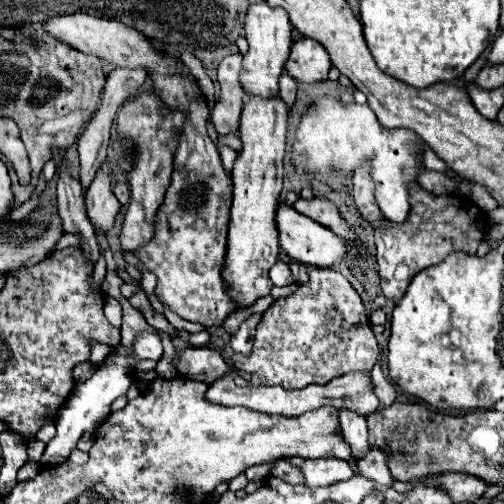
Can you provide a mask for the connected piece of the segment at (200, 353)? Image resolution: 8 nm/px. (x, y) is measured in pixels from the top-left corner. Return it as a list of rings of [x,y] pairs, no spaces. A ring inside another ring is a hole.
[[[186,348],[178,356],[176,368],[178,368],[180,376],[200,380],[206,384],[212,384],[214,380],[218,380],[226,374],[238,372],[236,368],[226,364],[226,360],[222,358],[222,354],[218,350],[210,350],[210,348]]]

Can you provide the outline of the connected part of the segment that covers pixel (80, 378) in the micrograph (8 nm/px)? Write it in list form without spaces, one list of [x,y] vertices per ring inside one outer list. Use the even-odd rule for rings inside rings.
[[[90,362],[81,363],[74,368],[73,377],[77,382],[83,382],[92,376],[94,370],[95,368]]]

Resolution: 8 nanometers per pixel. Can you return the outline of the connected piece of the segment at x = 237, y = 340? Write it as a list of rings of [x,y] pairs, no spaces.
[[[252,314],[248,316],[248,320],[242,322],[240,330],[232,336],[232,348],[234,352],[240,354],[250,354],[252,352],[252,344],[254,344],[254,330],[260,322],[260,314]]]

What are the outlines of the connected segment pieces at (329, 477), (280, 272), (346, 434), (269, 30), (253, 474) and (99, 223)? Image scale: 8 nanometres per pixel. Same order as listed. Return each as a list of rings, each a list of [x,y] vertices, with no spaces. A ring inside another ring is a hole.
[[[336,456],[304,460],[302,472],[306,478],[306,486],[330,486],[334,482],[348,480],[354,476],[348,462],[340,460]]]
[[[278,262],[270,268],[270,280],[274,282],[274,286],[288,286],[288,284],[294,282],[290,268],[284,262]]]
[[[340,414],[340,428],[338,432],[346,440],[346,444],[352,448],[352,454],[356,460],[364,458],[366,452],[370,450],[368,446],[368,428],[366,428],[366,418],[360,418],[360,414]]]
[[[266,2],[252,4],[246,14],[246,40],[250,44],[250,50],[244,54],[242,60],[242,74],[240,74],[240,86],[250,96],[262,96],[262,98],[274,98],[280,92],[278,78],[282,74],[282,66],[288,60],[290,54],[290,32],[292,24],[288,20],[288,14],[282,8],[270,8]]]
[[[274,462],[272,464],[258,464],[258,466],[252,466],[252,468],[248,468],[246,470],[246,476],[248,476],[248,480],[264,480],[268,474],[270,474],[270,470],[274,468]]]
[[[108,162],[102,164],[98,170],[94,182],[86,190],[86,214],[88,220],[92,222],[94,230],[106,234],[116,220],[116,214],[120,212],[122,204],[112,192],[112,182],[110,182],[110,166]]]

